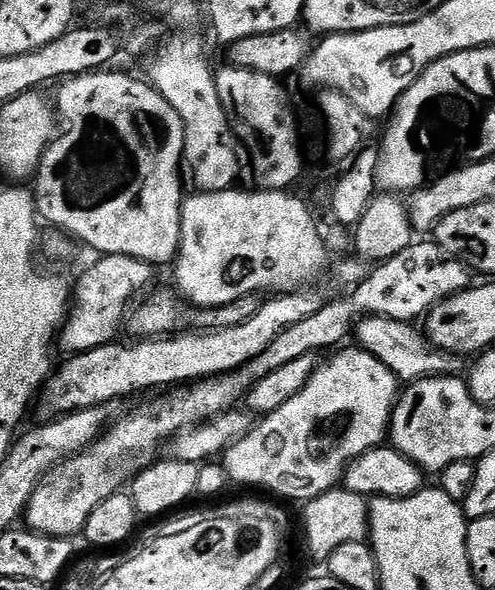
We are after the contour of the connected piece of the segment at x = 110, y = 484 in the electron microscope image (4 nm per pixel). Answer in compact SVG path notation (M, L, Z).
M415 240L407 249L400 251L400 255L392 255L392 259L375 264L365 279L347 292L350 293L347 297L342 297L339 301L331 300L320 311L316 311L316 315L288 327L288 331L280 334L261 355L249 361L245 368L224 373L220 377L205 378L181 391L167 392L162 395L167 397L152 402L150 409L127 412L87 449L53 465L30 496L24 514L25 524L34 532L49 537L77 538L86 528L88 515L92 515L92 511L96 511L104 499L129 486L142 470L154 464L159 456L158 448L166 440L167 444L183 429L205 423L210 418L235 408L250 386L255 385L264 375L276 371L276 367L284 367L284 363L292 363L292 359L300 359L300 355L314 353L318 349L330 351L341 346L345 342L342 340L349 333L351 336L352 330L362 318L387 317L397 321L417 322L417 317L425 318L445 297L471 288L470 277L472 278L471 270L463 262L447 257L433 240Z

